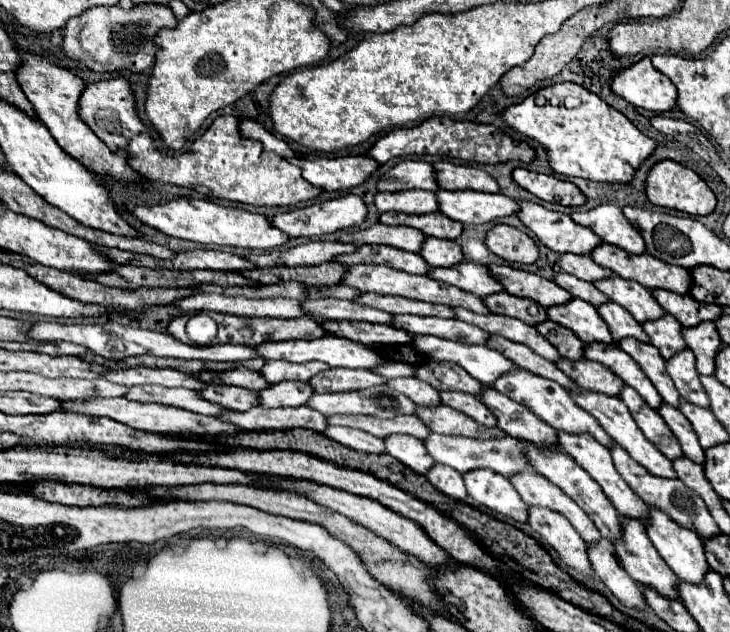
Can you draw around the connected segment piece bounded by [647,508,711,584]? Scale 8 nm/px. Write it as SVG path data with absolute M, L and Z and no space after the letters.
M651 508L651 520L647 524L647 534L653 542L653 546L657 548L657 552L661 554L661 558L667 562L667 566L687 584L701 584L705 574L711 570L707 560L705 560L705 550L703 550L703 540L695 534L689 532L687 528L681 528L679 524L673 524L673 520L669 520L669 516L665 516L665 512L657 512L655 508Z

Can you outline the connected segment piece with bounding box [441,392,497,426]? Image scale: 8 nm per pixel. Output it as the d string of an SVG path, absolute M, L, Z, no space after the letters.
M441 392L441 402L445 406L451 406L451 408L471 416L475 422L479 422L483 426L495 426L497 424L493 412L477 396L469 396L465 392Z

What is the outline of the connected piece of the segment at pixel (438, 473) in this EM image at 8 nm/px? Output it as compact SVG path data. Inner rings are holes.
M435 464L429 474L427 474L427 480L439 490L443 492L445 496L453 498L453 500L467 500L467 490L465 490L465 484L463 484L463 476L457 474L453 468L449 466L443 466L443 464Z

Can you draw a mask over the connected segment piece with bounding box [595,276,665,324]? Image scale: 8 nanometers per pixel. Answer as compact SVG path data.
M611 276L609 280L595 282L595 288L601 290L603 294L607 294L611 302L617 302L627 312L631 312L631 316L639 324L665 316L665 310L657 304L651 290L641 286L639 282L625 280L619 276Z

